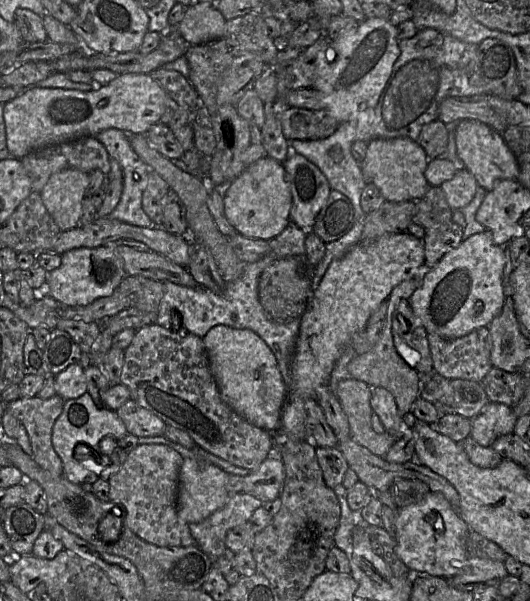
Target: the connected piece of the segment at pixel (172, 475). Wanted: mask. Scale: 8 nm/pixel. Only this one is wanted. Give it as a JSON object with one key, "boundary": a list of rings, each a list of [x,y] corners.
{"boundary":[[[138,444],[128,454],[119,472],[108,480],[110,501],[125,508],[128,527],[139,538],[156,546],[197,546],[189,525],[177,514],[179,474],[183,460],[176,450],[167,445]]]}

